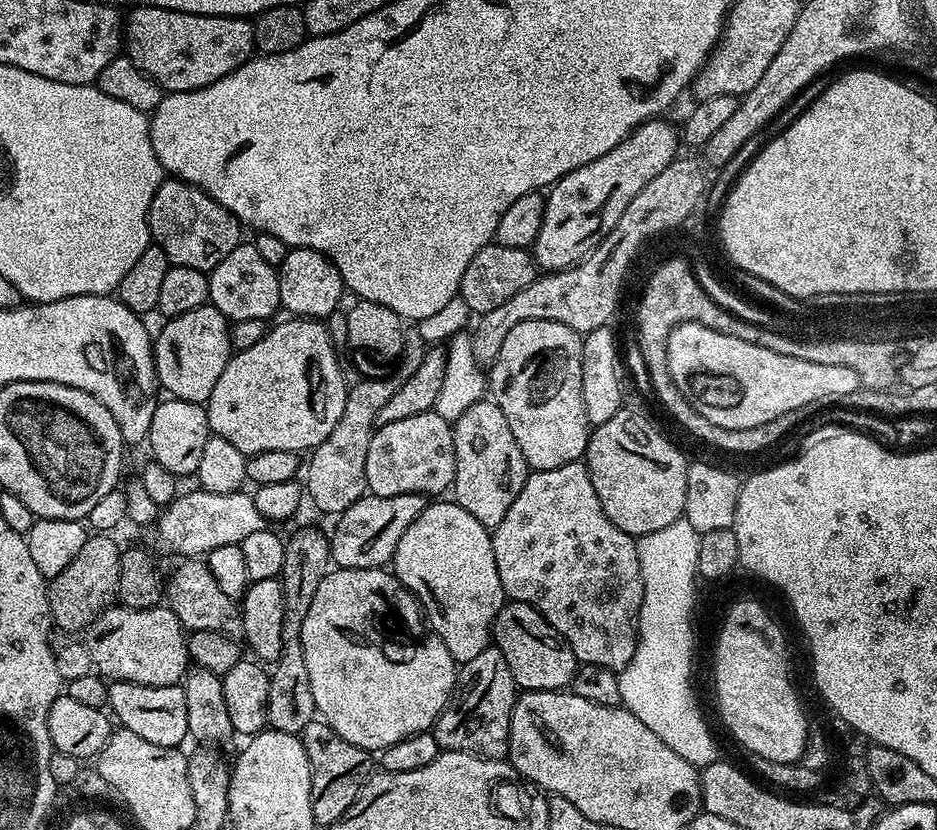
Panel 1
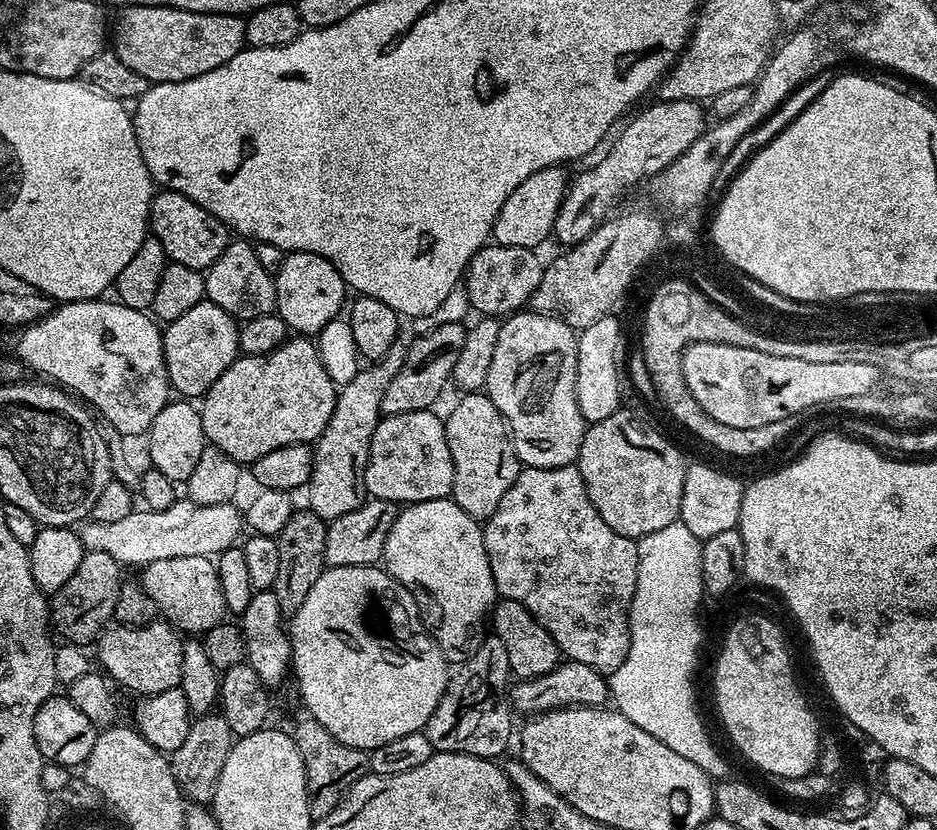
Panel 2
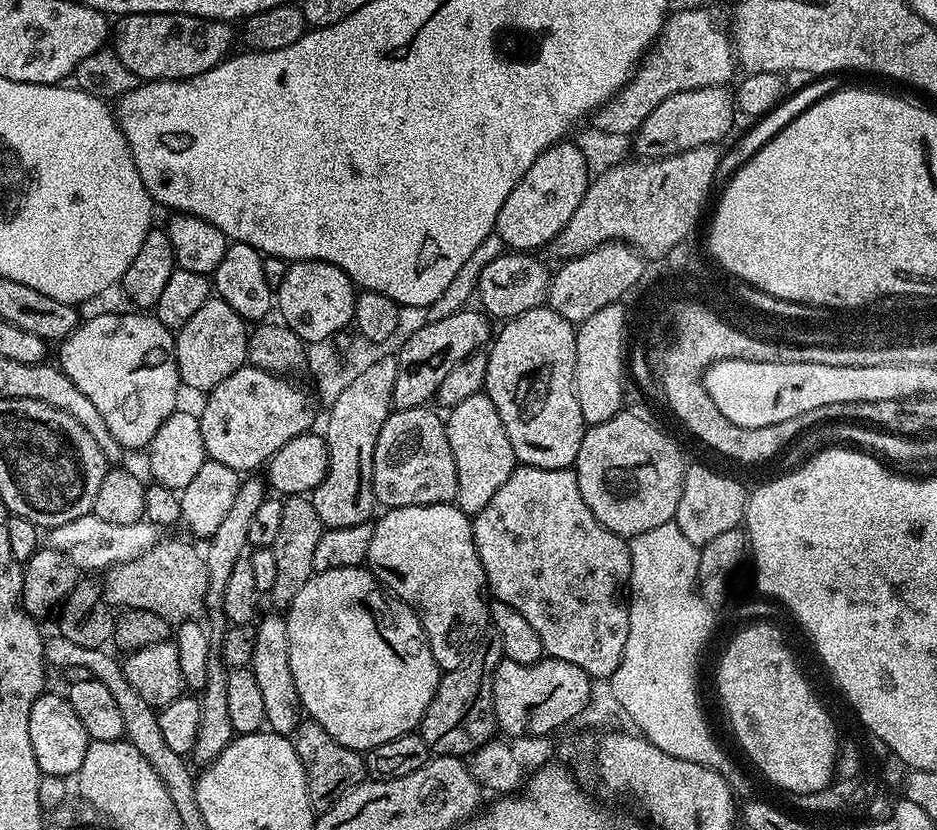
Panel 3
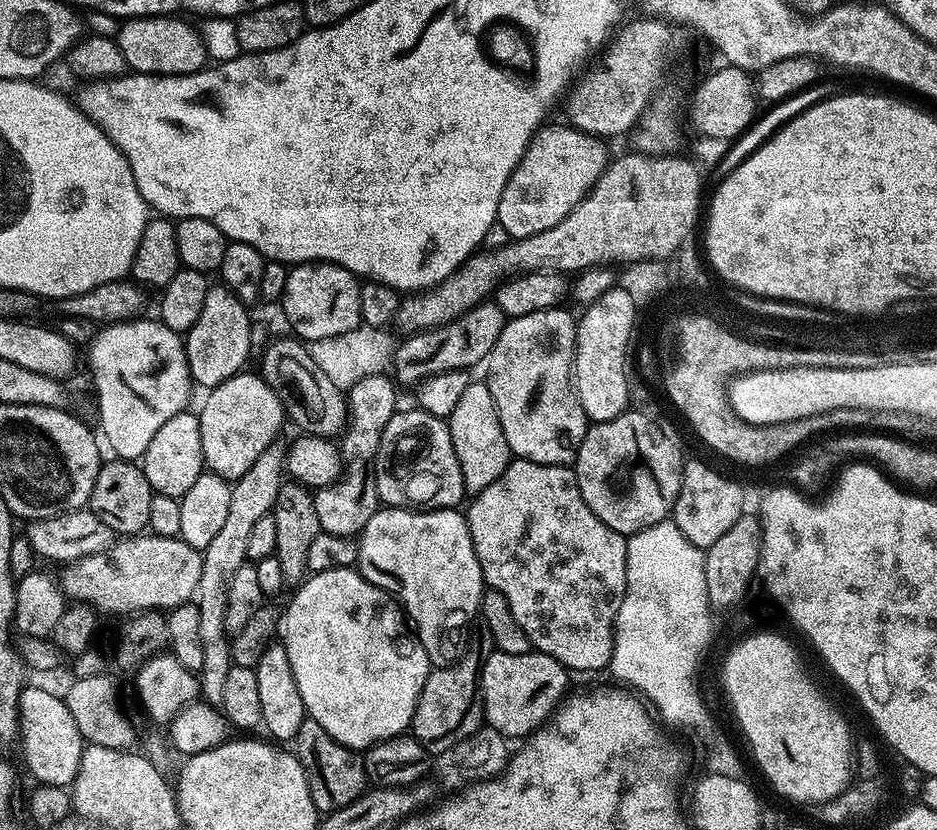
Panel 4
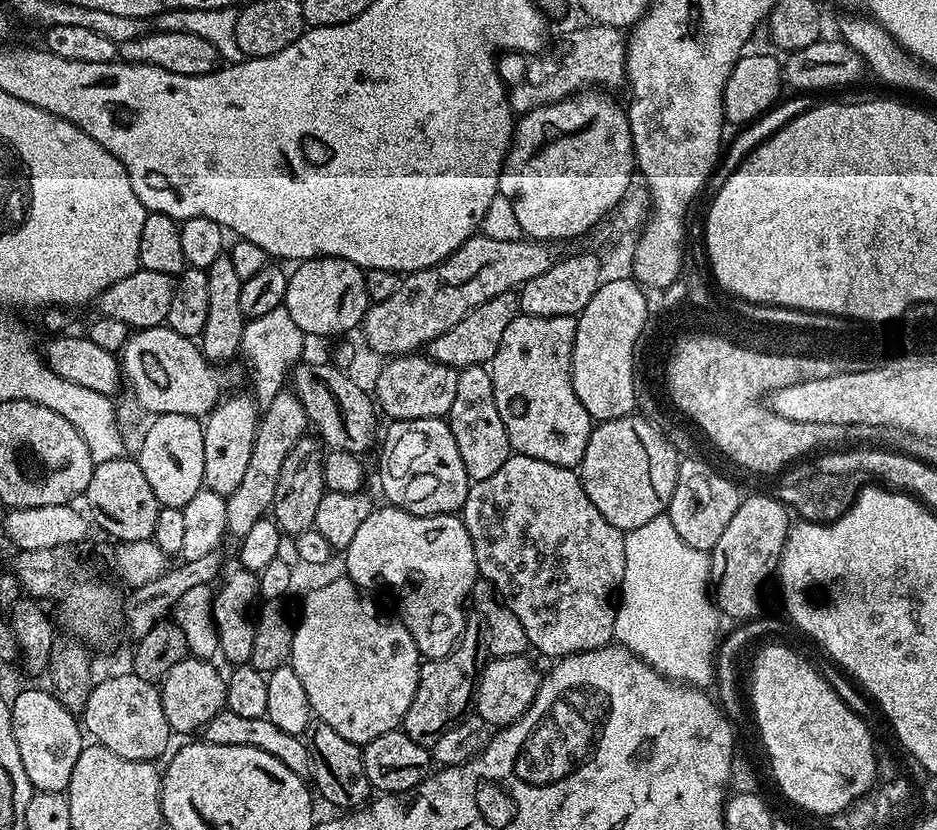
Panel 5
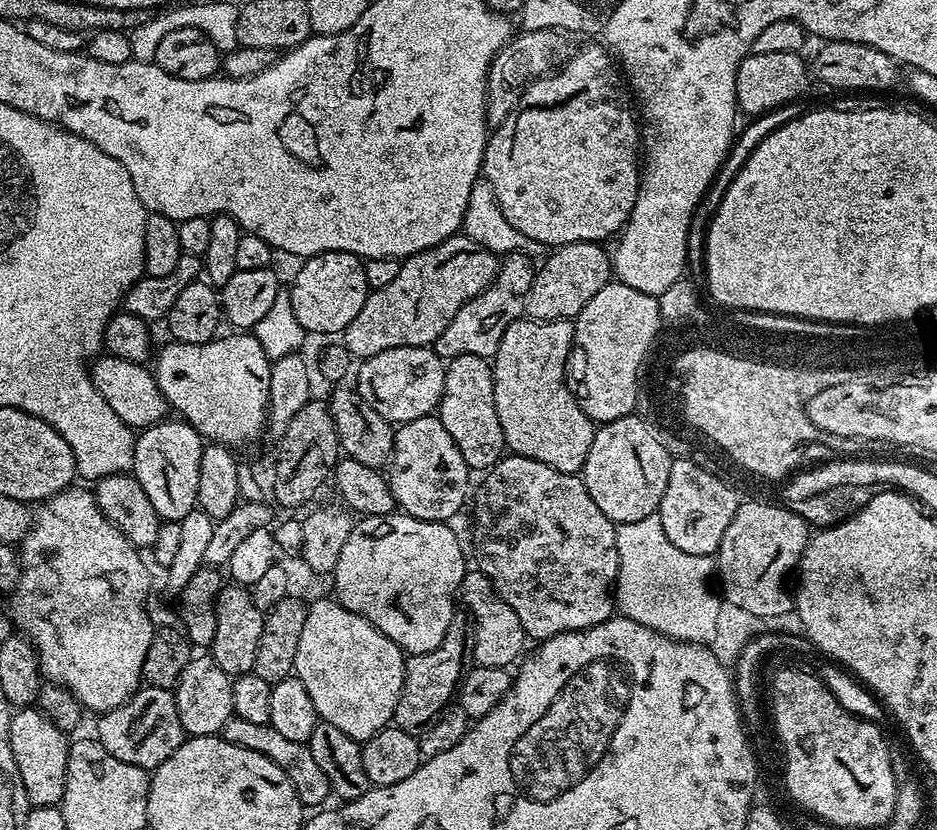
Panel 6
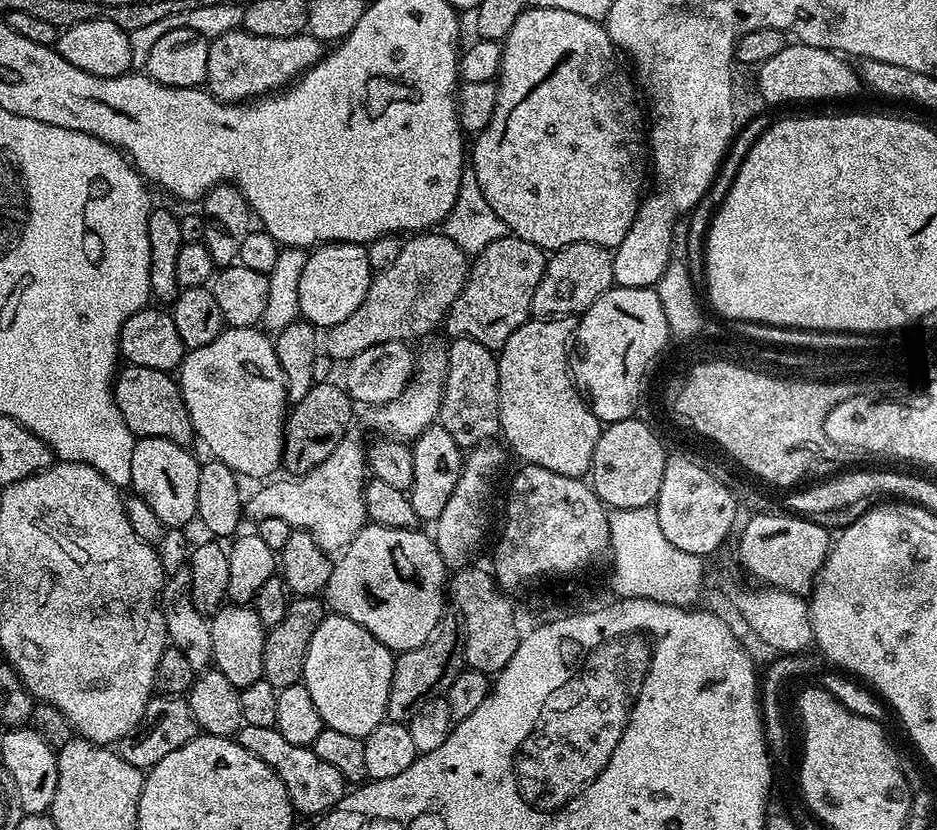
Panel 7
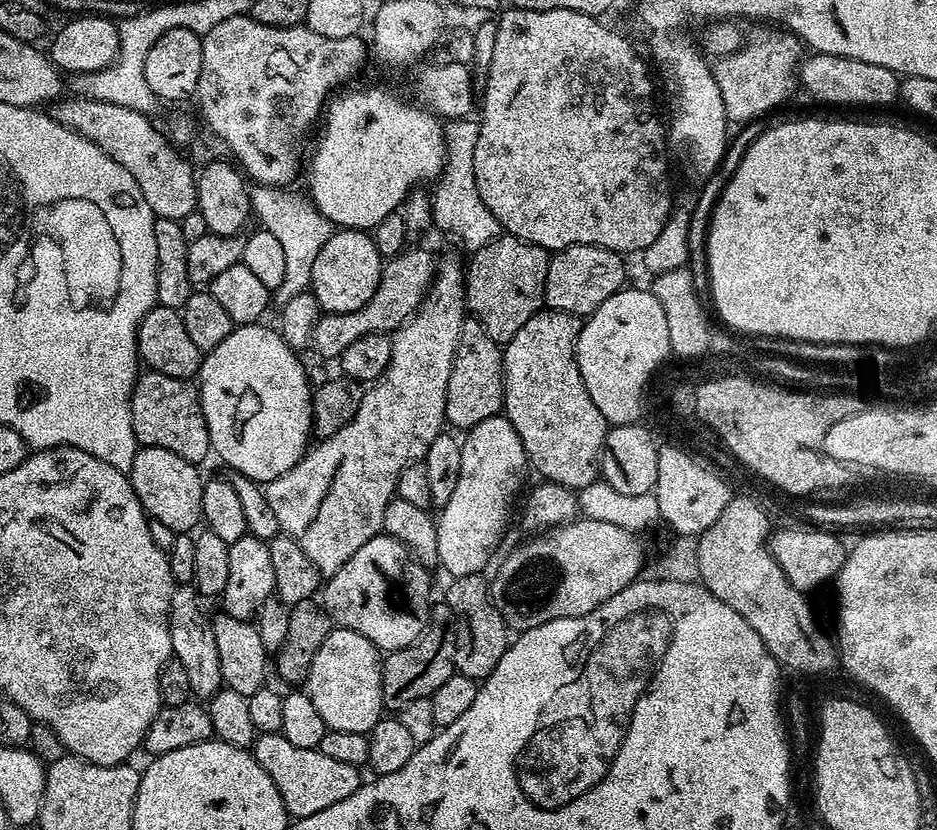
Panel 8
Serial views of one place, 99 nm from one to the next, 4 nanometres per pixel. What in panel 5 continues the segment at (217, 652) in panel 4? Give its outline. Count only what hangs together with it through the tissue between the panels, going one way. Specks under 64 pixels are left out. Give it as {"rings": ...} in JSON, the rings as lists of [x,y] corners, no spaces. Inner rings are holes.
{"rings":[[[291,390],[280,391],[274,402],[259,413],[254,450],[250,450],[250,463],[246,466],[246,474],[238,485],[238,490],[226,497],[226,526],[229,537],[239,538],[246,535],[254,527],[254,522],[269,515],[272,503],[276,501],[278,474],[282,470],[282,462],[286,462],[286,454],[290,454],[290,450],[309,428],[306,410]]]}

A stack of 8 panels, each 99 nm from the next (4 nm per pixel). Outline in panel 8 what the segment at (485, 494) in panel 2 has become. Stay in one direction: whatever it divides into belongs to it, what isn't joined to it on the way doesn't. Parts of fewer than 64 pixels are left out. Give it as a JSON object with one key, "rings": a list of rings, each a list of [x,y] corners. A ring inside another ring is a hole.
{"rings":[[[465,318],[454,350],[450,382],[446,386],[445,421],[461,430],[472,429],[486,418],[501,415],[504,407],[504,354],[475,318]]]}

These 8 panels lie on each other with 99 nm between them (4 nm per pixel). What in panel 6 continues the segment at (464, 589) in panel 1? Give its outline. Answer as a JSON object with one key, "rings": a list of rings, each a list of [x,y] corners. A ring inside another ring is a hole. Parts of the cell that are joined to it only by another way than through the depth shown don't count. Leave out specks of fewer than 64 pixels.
{"rings":[[[399,510],[385,516],[366,516],[357,519],[353,523],[350,538],[346,538],[346,546],[342,546],[342,554],[338,554],[338,562],[334,573],[334,579],[336,579],[335,599],[339,600],[340,605],[346,610],[350,610],[370,621],[382,634],[386,634],[386,638],[390,638],[390,642],[397,644],[408,656],[426,654],[430,650],[434,650],[434,646],[438,646],[438,642],[442,642],[442,638],[446,638],[446,630],[450,626],[454,615],[452,603],[457,603],[460,583],[464,577],[466,565],[464,565],[464,548],[460,545],[455,530],[448,527],[452,526],[438,520],[419,520],[413,516],[405,516]]]}

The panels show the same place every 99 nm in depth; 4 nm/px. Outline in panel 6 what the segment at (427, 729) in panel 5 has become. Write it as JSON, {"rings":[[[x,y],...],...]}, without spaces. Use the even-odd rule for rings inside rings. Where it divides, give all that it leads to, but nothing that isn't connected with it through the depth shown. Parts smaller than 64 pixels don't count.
{"rings":[[[460,614],[453,615],[452,621],[450,622],[450,626],[446,630],[446,638],[442,638],[442,642],[438,642],[438,646],[434,646],[434,650],[430,650],[426,654],[418,654],[417,656],[408,656],[404,661],[404,681],[402,682],[402,694],[398,698],[398,706],[394,710],[394,714],[392,715],[392,724],[397,728],[401,728],[402,730],[406,730],[407,732],[411,732],[413,734],[419,733],[421,730],[428,727],[429,724],[432,723],[433,720],[436,719],[437,716],[440,715],[441,712],[444,711],[445,708],[449,707],[453,703],[454,697],[457,695],[458,689],[460,687],[461,679],[466,671],[466,663],[464,664],[464,656],[466,660],[466,653],[470,648],[470,620],[467,615],[460,616]]]}

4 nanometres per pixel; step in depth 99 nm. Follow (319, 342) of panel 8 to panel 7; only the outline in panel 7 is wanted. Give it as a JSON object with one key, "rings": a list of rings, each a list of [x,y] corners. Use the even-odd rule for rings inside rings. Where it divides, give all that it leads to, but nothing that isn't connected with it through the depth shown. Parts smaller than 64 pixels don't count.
{"rings":[[[425,230],[409,235],[398,259],[386,266],[386,270],[373,275],[370,290],[366,290],[366,298],[362,298],[362,306],[358,306],[350,318],[323,333],[323,351],[325,348],[332,360],[347,362],[369,346],[378,346],[378,342],[413,342],[419,336],[430,335],[443,325],[450,306],[458,294],[462,294],[469,267],[468,253],[454,246],[443,231]]]}

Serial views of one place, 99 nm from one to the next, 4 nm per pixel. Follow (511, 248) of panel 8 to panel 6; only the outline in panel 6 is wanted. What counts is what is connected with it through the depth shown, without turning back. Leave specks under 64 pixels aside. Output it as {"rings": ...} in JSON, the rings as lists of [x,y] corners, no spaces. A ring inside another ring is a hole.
{"rings":[[[522,252],[507,253],[500,260],[500,270],[496,273],[494,282],[486,286],[454,318],[450,318],[450,326],[442,330],[437,338],[434,350],[441,360],[447,362],[455,356],[462,354],[478,354],[485,358],[495,357],[498,346],[502,342],[502,334],[514,323],[525,315],[526,294],[530,294],[530,286],[534,275],[534,260],[531,256],[525,256]]]}

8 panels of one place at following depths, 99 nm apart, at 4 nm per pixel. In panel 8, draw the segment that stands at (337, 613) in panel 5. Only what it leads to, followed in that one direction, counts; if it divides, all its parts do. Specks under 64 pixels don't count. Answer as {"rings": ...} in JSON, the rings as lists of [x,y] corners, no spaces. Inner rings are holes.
{"rings":[[[333,627],[326,642],[314,654],[314,666],[306,681],[310,702],[322,714],[325,729],[354,730],[369,733],[385,711],[382,694],[382,656],[377,648],[362,634],[354,630]]]}

